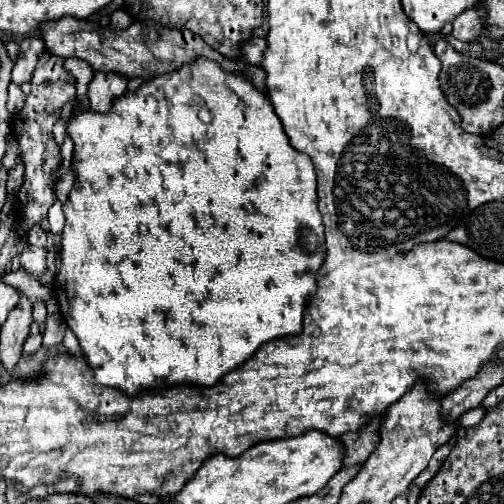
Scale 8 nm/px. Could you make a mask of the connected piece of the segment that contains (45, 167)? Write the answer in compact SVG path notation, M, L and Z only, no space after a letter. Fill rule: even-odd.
M44 52L38 58L34 76L30 80L32 92L28 94L24 108L12 116L12 132L20 144L24 166L26 166L22 188L16 194L18 200L16 216L20 216L24 232L30 232L34 226L40 226L40 222L48 216L48 208L56 202L54 186L58 180L56 172L60 170L62 156L60 156L60 146L54 140L52 128L60 120L62 106L66 102L76 100L76 80L64 70L62 62L64 62L62 58L50 52Z

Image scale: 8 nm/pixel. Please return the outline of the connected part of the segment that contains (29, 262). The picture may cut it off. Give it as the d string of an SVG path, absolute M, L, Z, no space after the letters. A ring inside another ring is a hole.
M36 246L24 248L20 252L20 270L40 280L42 274L46 274L46 254L48 254L46 248L36 248Z

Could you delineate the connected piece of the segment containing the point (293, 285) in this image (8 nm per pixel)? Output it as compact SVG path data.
M200 58L200 62L194 62L188 70L180 70L180 74L162 74L160 78L152 78L152 82L144 82L138 90L126 92L114 100L114 106L106 116L92 112L74 116L68 134L74 140L76 182L64 202L66 226L62 230L60 250L62 268L60 276L56 274L54 294L68 328L76 334L86 362L100 384L118 388L126 396L134 396L140 390L158 390L178 384L216 386L224 374L244 364L262 344L302 334L304 310L318 288L316 272L324 264L328 250L322 216L318 212L316 172L312 160L290 144L270 100L244 76L228 74L214 60Z

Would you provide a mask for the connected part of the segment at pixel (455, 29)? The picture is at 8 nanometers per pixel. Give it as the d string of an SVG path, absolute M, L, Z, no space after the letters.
M470 8L464 10L454 22L452 22L452 38L464 40L464 42L476 42L478 34L482 32L482 20L484 20L484 10L480 8Z

